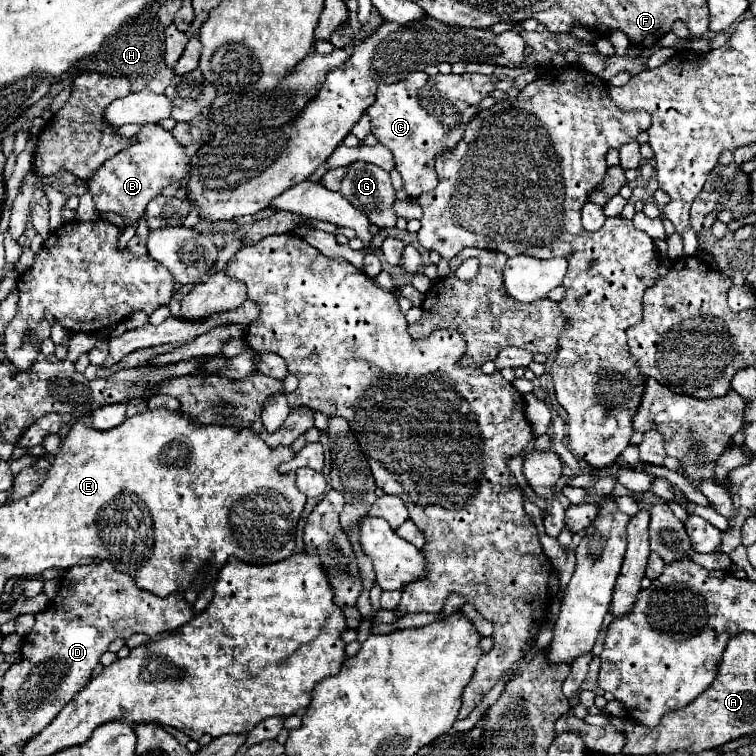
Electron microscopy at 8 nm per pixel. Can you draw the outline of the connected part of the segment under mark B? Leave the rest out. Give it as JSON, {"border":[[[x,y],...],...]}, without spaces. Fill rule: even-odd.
{"border":[[[147,123],[133,137],[131,145],[111,159],[107,159],[91,179],[87,179],[87,189],[93,195],[93,203],[99,215],[115,213],[123,217],[125,227],[135,225],[147,207],[147,203],[159,195],[173,181],[183,181],[189,173],[189,159],[175,137],[161,125]]]}

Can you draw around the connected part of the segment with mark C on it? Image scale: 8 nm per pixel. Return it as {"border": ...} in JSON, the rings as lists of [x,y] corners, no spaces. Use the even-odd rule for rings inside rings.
{"border":[[[417,71],[393,85],[379,85],[375,103],[367,109],[367,115],[371,119],[371,133],[377,135],[379,143],[393,153],[395,169],[401,173],[403,189],[407,191],[409,197],[417,199],[421,193],[429,193],[437,187],[439,179],[435,173],[435,157],[439,157],[449,149],[455,149],[461,143],[467,123],[477,115],[481,99],[495,89],[495,83],[497,83],[495,75],[477,75],[477,73],[427,75],[423,71]]]}

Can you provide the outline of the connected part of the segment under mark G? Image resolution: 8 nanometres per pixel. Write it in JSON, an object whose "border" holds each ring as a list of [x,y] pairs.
{"border":[[[355,161],[347,167],[339,193],[351,201],[357,209],[367,213],[369,221],[377,227],[393,227],[397,215],[391,205],[395,201],[395,189],[389,173],[377,165]]]}

